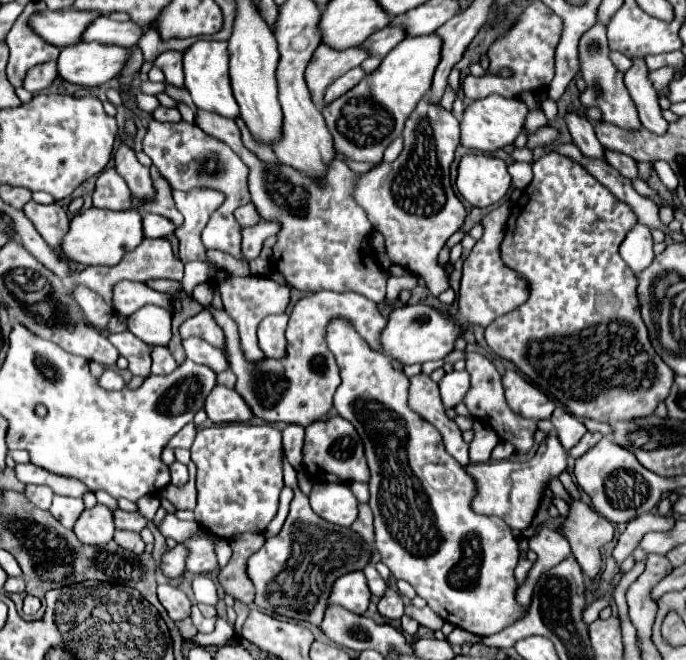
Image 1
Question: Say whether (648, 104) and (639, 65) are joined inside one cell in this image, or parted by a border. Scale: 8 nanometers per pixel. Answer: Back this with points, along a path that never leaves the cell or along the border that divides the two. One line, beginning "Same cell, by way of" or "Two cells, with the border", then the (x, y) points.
Same cell, by way of (642, 85)

